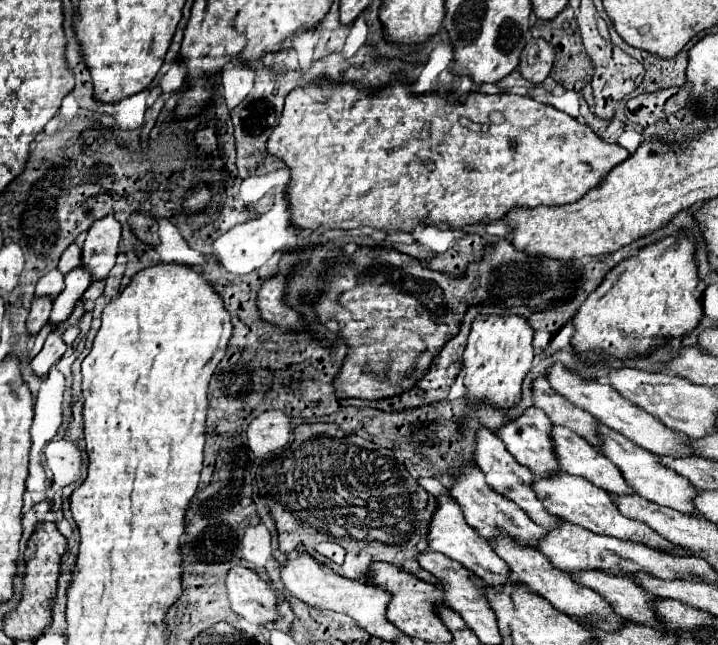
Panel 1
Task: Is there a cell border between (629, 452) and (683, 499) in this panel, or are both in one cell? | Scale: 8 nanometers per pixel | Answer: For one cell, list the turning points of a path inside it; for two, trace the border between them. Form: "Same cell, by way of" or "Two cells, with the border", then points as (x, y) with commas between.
Same cell, by way of (655, 476)

